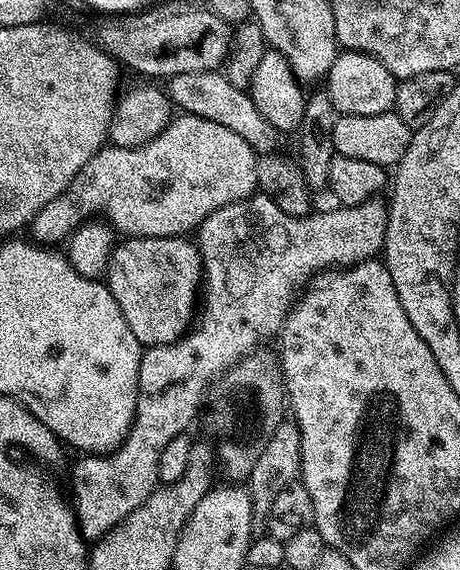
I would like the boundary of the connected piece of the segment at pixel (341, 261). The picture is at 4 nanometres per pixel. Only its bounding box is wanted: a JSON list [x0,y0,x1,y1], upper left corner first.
[70,195,388,543]

